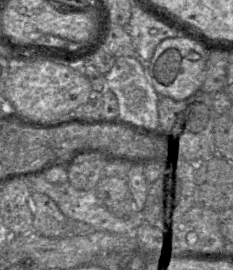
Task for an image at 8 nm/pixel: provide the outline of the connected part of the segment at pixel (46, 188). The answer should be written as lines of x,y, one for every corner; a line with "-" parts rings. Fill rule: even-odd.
44,176
31,177
26,182
32,192
42,193
51,198
68,220
89,225
92,230
107,231
119,235
132,235
135,229
143,223
140,211
136,211
129,218
114,216
98,198
95,189
78,190
69,182
62,184
50,183

